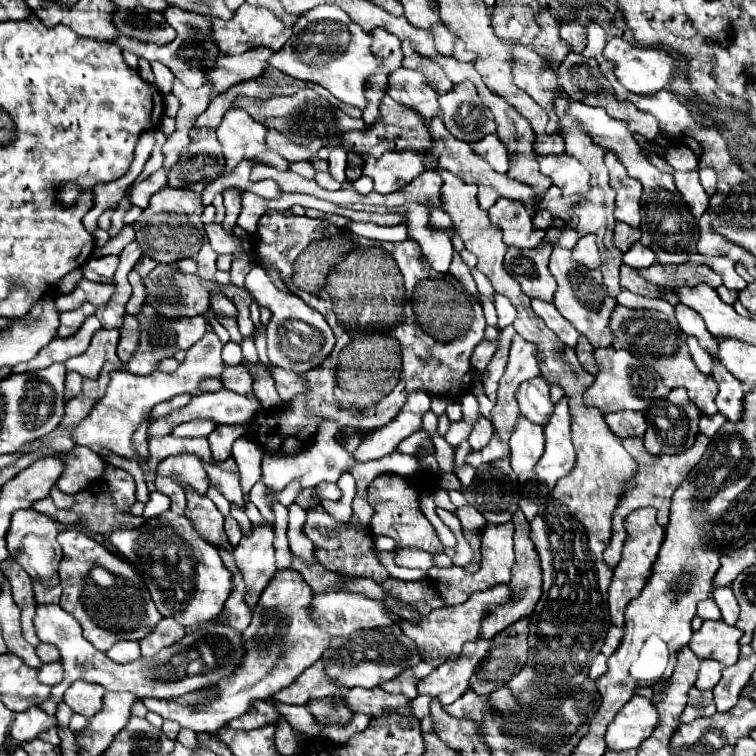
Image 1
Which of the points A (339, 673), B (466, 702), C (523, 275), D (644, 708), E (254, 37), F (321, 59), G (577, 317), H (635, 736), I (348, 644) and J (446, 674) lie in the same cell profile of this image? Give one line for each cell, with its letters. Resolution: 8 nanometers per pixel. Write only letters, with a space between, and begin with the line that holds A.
A I
B
C
D H
E
F
G
J

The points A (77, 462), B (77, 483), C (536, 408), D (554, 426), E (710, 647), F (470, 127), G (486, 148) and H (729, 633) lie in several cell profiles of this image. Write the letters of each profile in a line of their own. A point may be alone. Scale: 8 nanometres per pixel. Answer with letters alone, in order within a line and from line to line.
A B
C
D
E H
F
G

